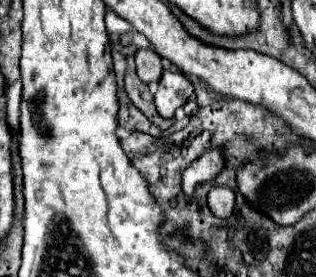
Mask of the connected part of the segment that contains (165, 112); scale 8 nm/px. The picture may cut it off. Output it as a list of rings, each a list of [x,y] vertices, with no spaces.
[[[163,72],[155,92],[155,106],[161,118],[171,120],[177,108],[185,106],[193,98],[193,84],[181,72]]]

